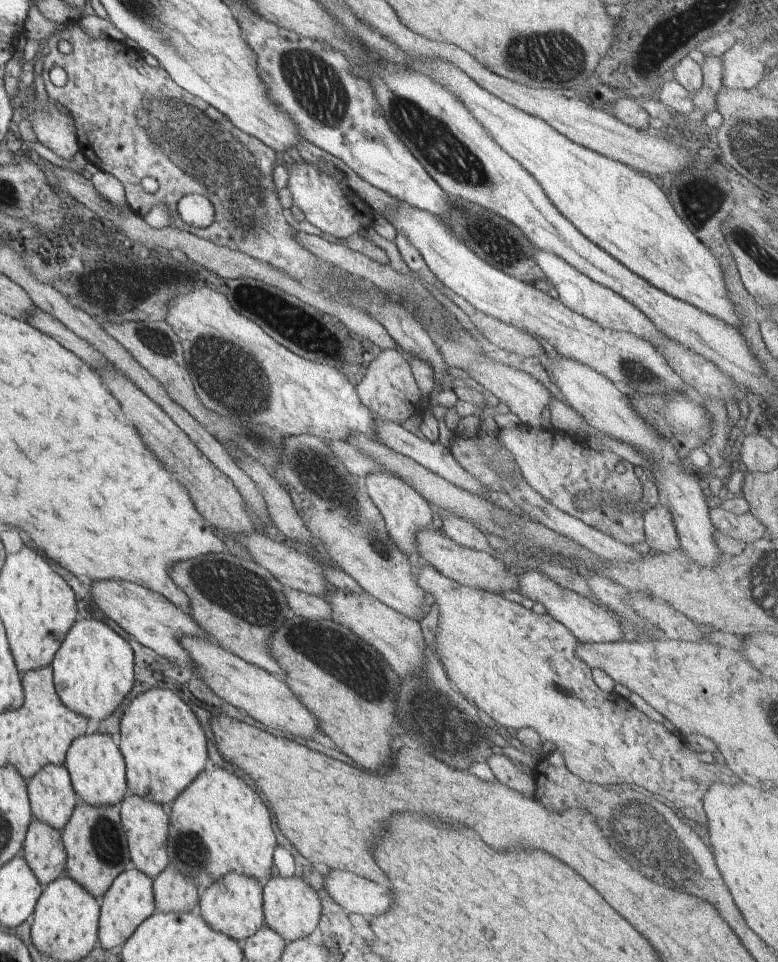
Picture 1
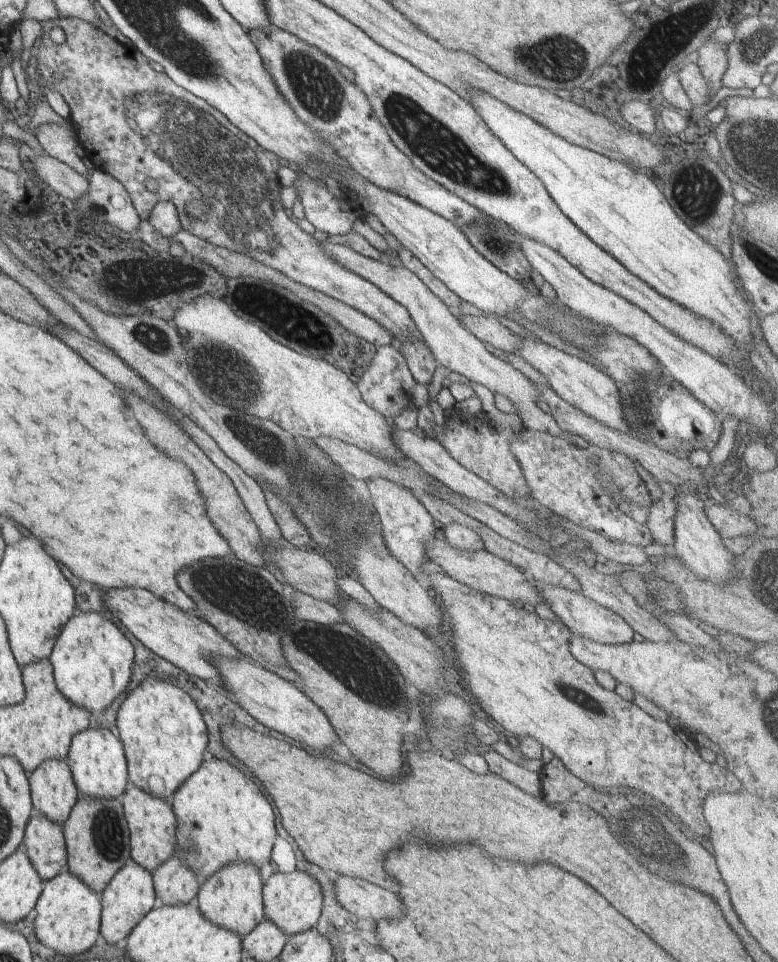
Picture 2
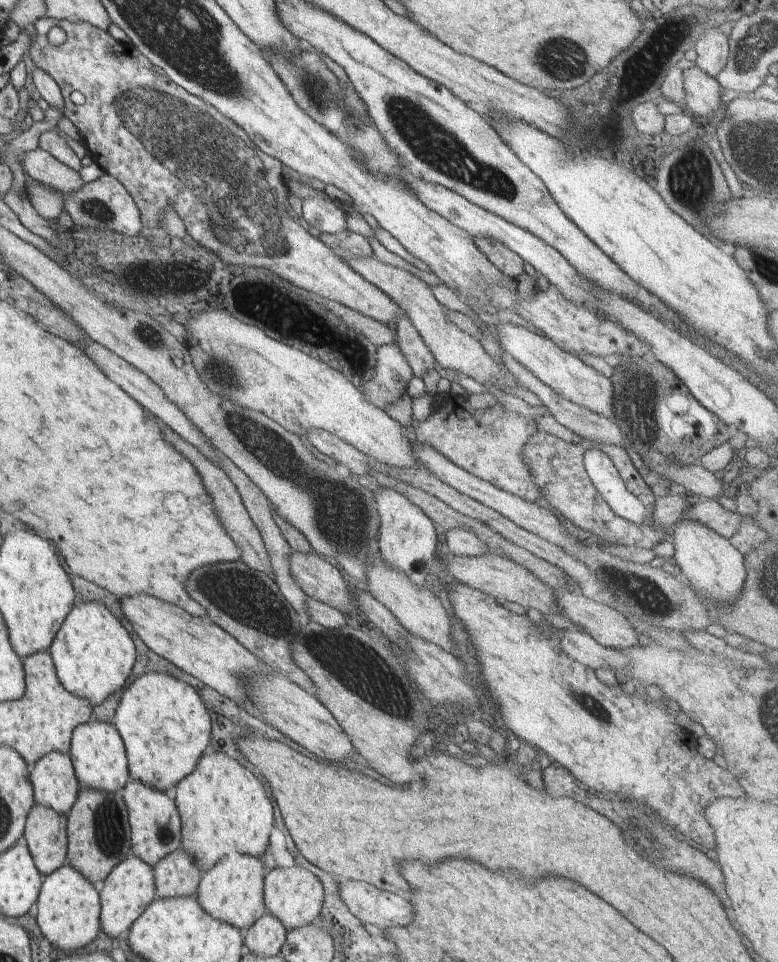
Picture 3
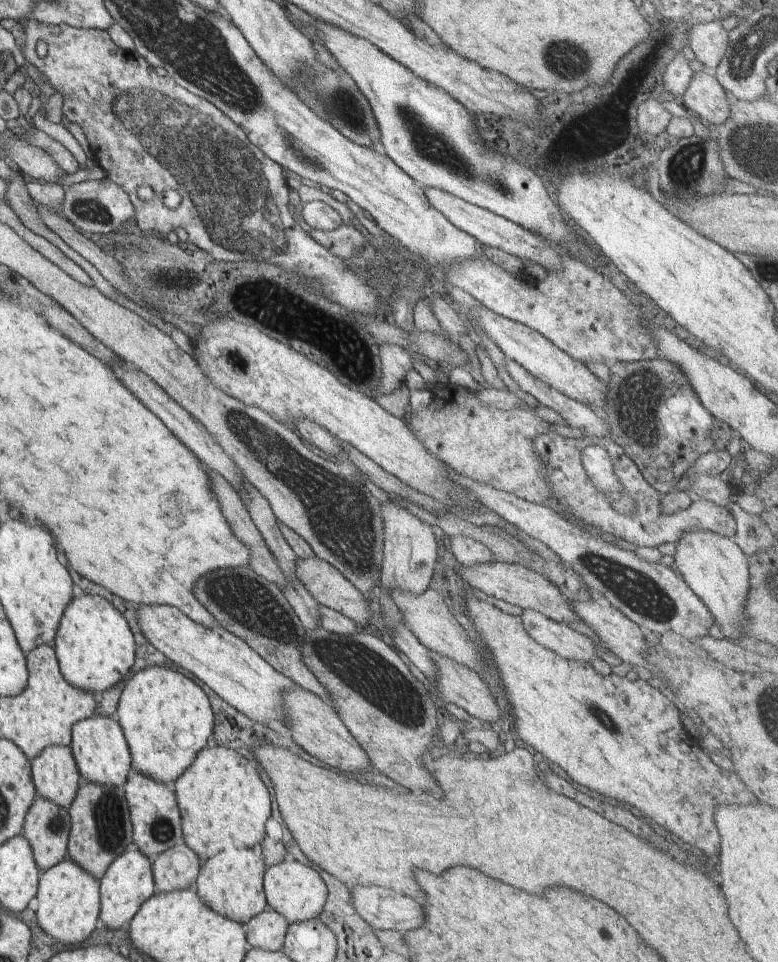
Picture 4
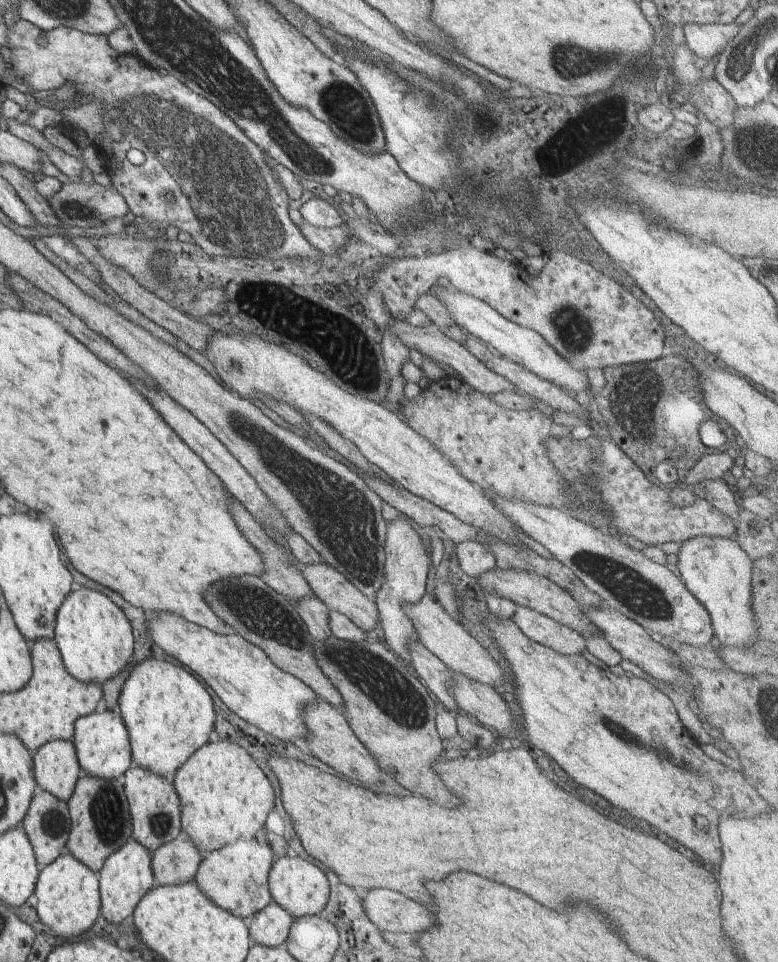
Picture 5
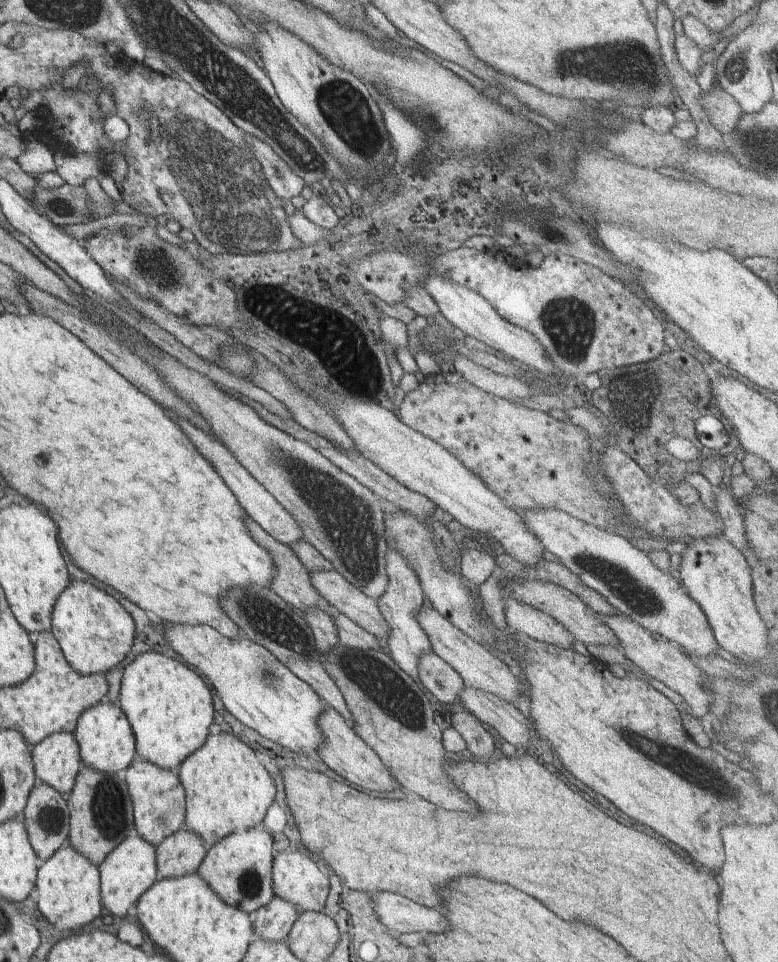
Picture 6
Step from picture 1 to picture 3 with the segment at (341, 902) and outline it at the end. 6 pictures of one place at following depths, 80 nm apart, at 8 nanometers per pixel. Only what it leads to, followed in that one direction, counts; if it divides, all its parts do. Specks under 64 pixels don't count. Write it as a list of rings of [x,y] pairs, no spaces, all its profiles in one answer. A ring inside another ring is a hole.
[[[340,880],[339,895],[350,912],[364,924],[375,924],[386,930],[406,926],[412,920],[412,906],[408,900],[364,881]]]

